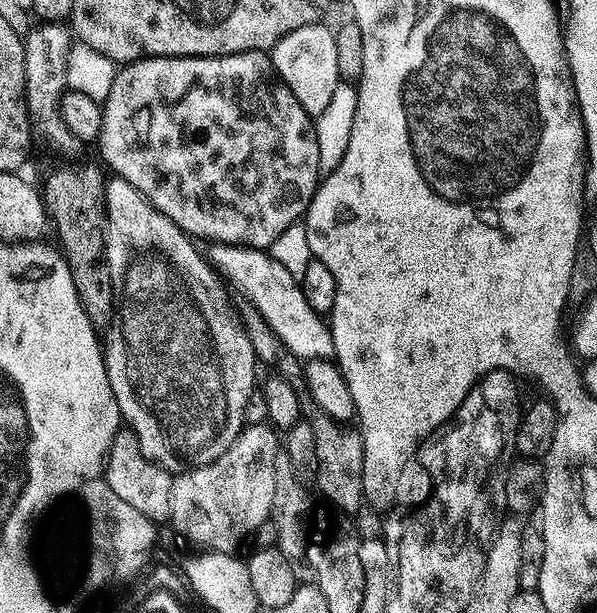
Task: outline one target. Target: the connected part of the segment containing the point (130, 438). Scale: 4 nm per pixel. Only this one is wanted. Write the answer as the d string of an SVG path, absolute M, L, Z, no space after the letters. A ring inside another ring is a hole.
M129 427L119 428L118 433L110 444L110 456L106 458L104 479L124 503L136 507L140 515L155 523L169 522L172 511L172 483L174 477L155 460L145 457L137 435Z

